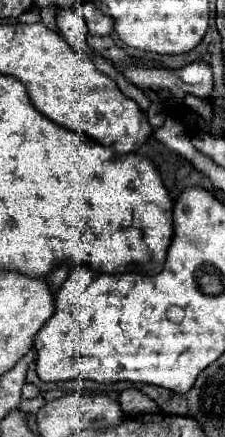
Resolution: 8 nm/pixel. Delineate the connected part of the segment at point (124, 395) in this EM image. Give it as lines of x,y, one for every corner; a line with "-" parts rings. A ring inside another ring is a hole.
126,388
126,390
122,390
118,402
120,402
120,408
126,414
130,414
130,416
144,414
144,412
158,412
158,406
154,406
152,398
142,394
138,388

